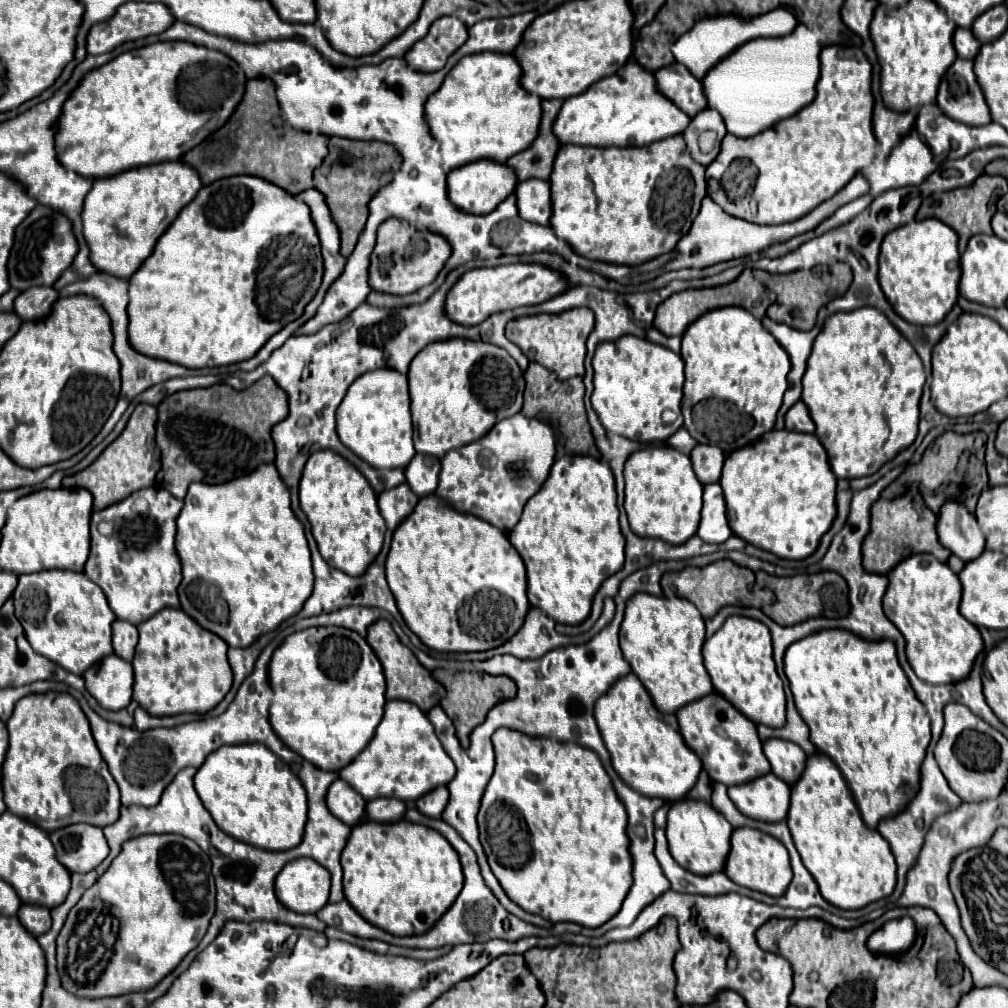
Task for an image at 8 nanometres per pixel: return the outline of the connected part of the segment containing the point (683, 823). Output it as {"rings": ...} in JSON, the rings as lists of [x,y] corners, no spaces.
{"rings":[[[679,799],[679,801],[673,801],[669,807],[669,813],[667,813],[669,851],[675,857],[675,861],[679,861],[679,865],[685,865],[685,869],[693,873],[709,875],[715,871],[723,871],[725,859],[731,849],[729,847],[731,833],[733,833],[731,823],[707,801]]]}

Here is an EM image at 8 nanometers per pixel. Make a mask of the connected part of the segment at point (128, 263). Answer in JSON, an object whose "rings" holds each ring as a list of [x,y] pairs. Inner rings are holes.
{"rings":[[[177,159],[159,165],[129,169],[115,177],[95,179],[83,205],[83,235],[91,249],[93,265],[115,277],[131,277],[151,255],[159,235],[175,221],[179,211],[203,187],[193,165]]]}

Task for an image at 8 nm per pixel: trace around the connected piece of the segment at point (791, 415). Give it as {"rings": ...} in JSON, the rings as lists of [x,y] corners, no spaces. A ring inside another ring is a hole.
{"rings":[[[797,401],[795,407],[791,407],[785,415],[785,429],[789,431],[803,431],[803,433],[813,433],[815,423],[809,417],[809,411],[803,401]]]}

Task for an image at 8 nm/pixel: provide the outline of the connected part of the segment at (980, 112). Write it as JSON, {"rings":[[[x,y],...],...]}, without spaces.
{"rings":[[[957,59],[941,79],[937,103],[943,113],[965,125],[987,125],[991,121],[981,85],[973,73],[971,59]]]}

